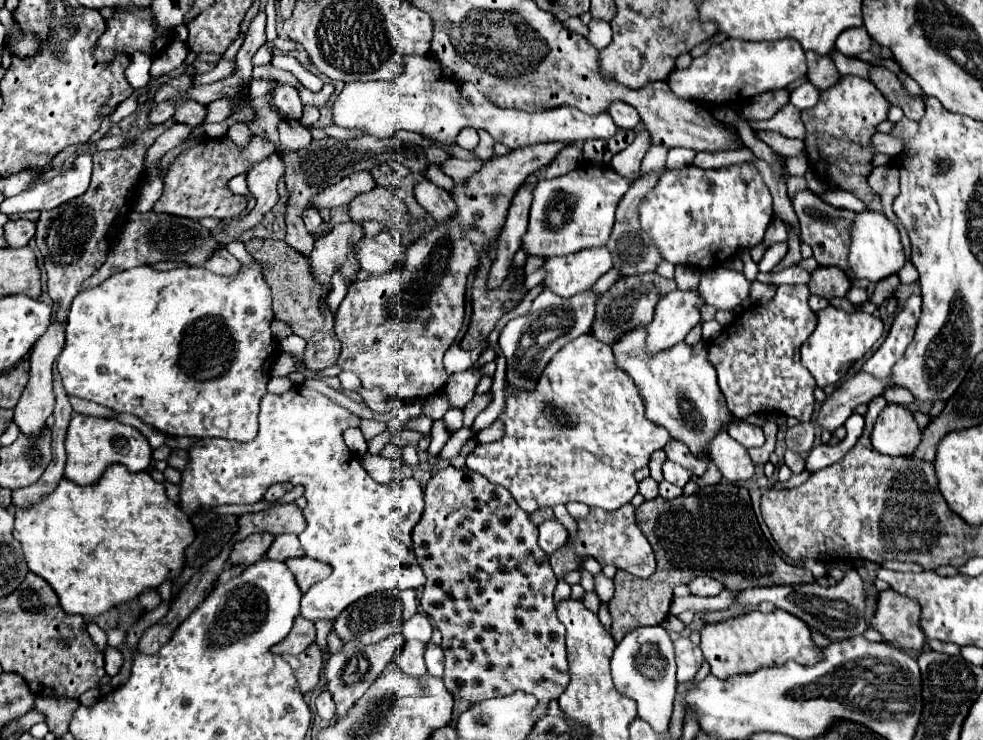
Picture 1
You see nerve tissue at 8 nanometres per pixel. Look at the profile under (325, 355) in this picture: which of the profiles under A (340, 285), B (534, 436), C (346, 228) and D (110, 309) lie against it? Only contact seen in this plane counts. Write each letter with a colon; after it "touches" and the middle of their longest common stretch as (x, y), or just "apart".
A: touches (327, 301)
B: apart
C: touches (315, 275)
D: touches (268, 286)

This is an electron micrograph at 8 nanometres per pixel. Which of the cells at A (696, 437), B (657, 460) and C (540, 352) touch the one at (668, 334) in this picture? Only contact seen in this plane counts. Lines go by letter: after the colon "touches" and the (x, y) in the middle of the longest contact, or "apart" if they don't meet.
A: touches (661, 349)
B: apart
C: apart

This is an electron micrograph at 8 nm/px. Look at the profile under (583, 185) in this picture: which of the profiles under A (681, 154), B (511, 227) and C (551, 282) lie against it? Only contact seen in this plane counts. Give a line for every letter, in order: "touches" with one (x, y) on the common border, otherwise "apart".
A: touches (666, 158)
B: touches (529, 213)
C: touches (575, 252)

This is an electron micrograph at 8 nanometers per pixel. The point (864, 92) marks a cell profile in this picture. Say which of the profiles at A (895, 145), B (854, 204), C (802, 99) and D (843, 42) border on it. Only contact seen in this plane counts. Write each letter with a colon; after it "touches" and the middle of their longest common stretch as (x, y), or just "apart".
A: touches (871, 143)
B: touches (851, 192)
C: touches (814, 104)
D: apart

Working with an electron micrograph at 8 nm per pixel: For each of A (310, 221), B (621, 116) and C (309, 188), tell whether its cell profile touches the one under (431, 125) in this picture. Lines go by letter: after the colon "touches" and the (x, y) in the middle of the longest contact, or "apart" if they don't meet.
A: apart
B: touches (612, 119)
C: touches (379, 137)

